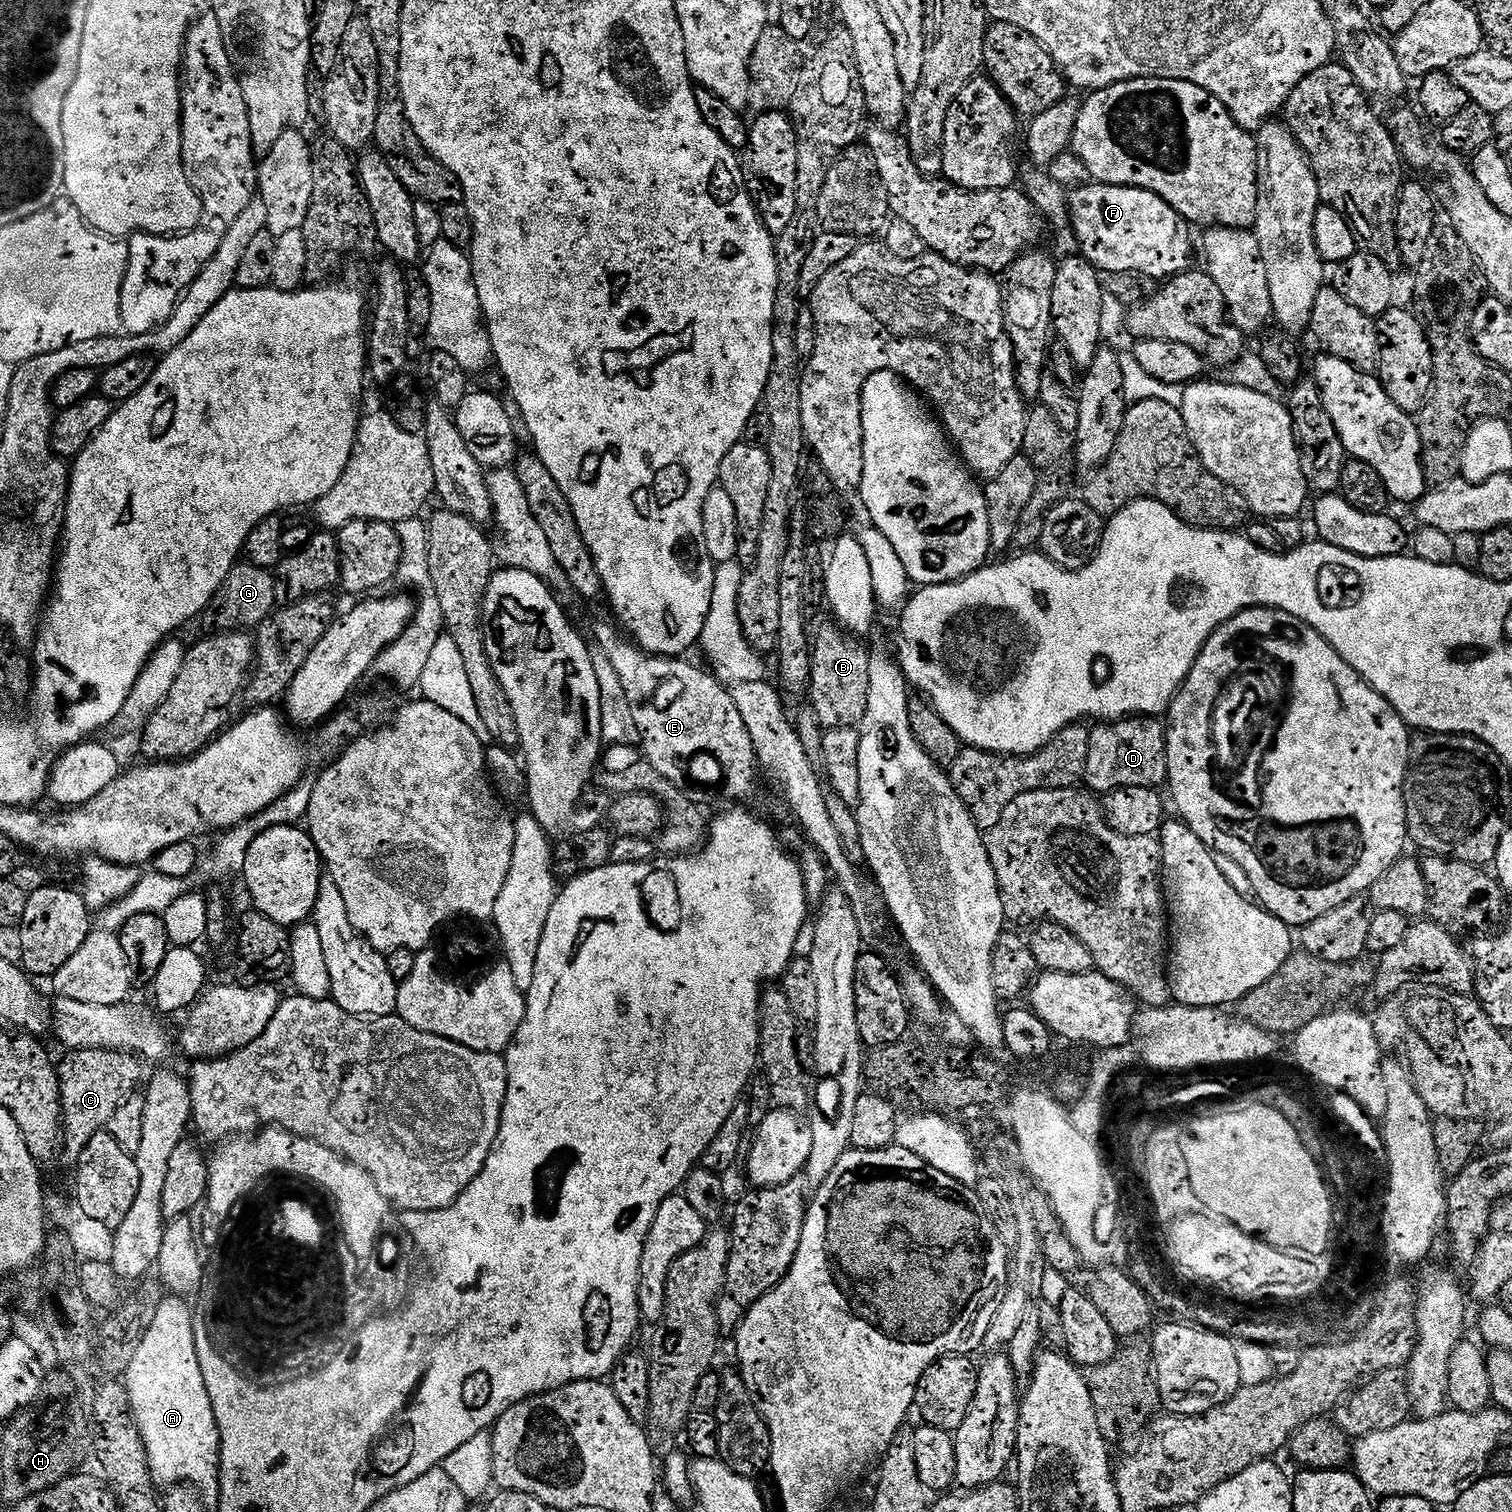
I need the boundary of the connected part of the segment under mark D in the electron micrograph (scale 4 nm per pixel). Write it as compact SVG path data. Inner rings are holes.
M1134 716L1100 722L1089 731L1088 741L1090 754L1086 754L1083 783L1093 793L1107 794L1119 788L1159 789L1168 779L1166 728L1159 719Z

